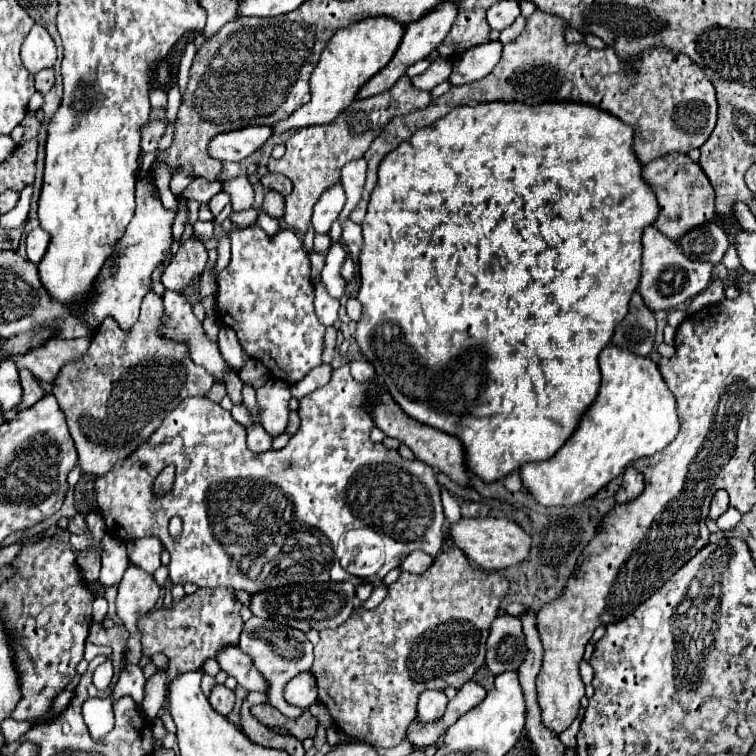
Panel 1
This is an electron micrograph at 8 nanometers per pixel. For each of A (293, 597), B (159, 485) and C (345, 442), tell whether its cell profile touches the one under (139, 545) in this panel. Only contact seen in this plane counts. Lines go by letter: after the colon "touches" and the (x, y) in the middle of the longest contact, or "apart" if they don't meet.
A: apart
B: apart
C: touches (148, 535)

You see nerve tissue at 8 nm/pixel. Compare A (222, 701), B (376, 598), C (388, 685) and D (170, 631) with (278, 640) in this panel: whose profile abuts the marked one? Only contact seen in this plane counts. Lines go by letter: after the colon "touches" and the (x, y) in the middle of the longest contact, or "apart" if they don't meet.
A: apart
B: apart
C: touches (313, 658)
D: touches (240, 632)

